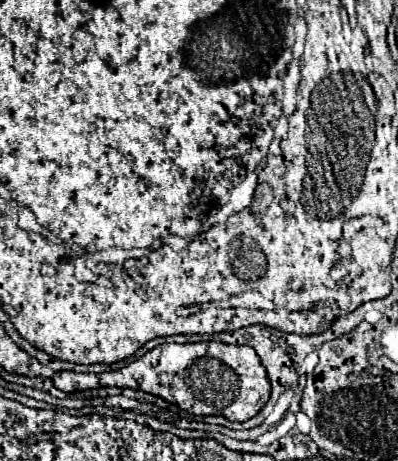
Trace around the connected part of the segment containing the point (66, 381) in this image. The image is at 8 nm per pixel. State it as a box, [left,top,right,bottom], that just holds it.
[52,372,76,392]

